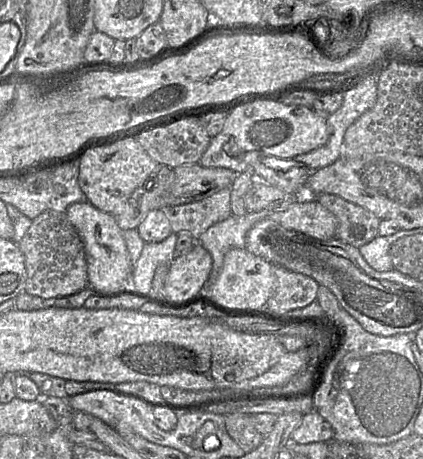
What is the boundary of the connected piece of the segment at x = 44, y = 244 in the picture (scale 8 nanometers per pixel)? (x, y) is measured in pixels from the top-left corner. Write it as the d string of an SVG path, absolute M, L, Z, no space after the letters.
M43 211L32 219L30 227L17 244L25 256L26 293L41 298L60 298L77 293L88 286L85 248L66 212Z

